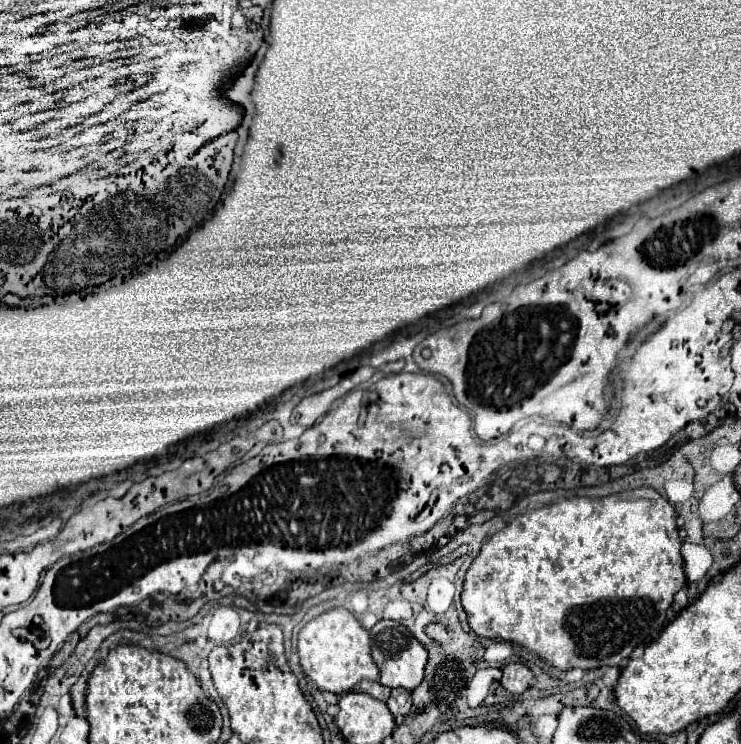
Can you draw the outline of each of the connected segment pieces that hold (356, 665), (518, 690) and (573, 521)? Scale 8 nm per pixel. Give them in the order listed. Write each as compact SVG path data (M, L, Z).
M332 608L310 620L300 630L298 654L306 676L316 682L320 690L328 690L338 696L354 690L360 680L380 678L380 670L376 668L370 652L370 634L346 608Z
M510 662L510 664L506 664L504 668L502 668L502 680L500 680L500 684L508 690L508 692L512 692L512 694L522 694L526 688L530 688L530 680L534 678L534 674L532 674L532 670L528 668L528 666L524 666L524 664L518 664L518 662Z
M652 488L626 490L626 492L610 494L604 498L586 498L586 496L562 498L550 506L520 514L504 530L496 532L492 538L488 538L484 542L480 554L474 558L474 562L470 564L470 568L466 572L464 590L462 590L462 606L468 614L470 628L478 636L502 638L508 642L516 642L516 644L536 652L542 660L550 662L558 670L572 670L572 668L582 668L582 670L592 668L594 670L594 668L602 668L602 666L616 666L616 664L620 664L620 660L630 658L634 648L646 646L660 636L664 622L666 622L666 610L672 606L674 594L678 590L682 590L686 584L684 560L680 554L680 546L682 546L682 540L678 536L676 510L666 498L662 498Z

